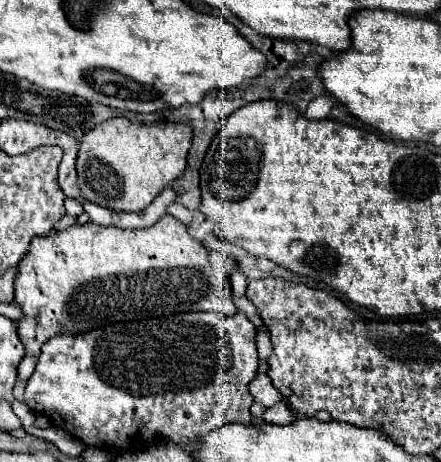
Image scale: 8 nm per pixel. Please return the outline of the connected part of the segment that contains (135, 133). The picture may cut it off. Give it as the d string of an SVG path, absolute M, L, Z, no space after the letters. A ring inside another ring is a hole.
M110 117L102 121L98 127L88 131L82 137L78 151L78 187L82 197L118 211L140 211L146 209L156 195L162 193L164 187L170 187L178 177L182 177L186 169L186 155L192 145L192 125L190 123L164 123L164 125L136 125L126 117Z

